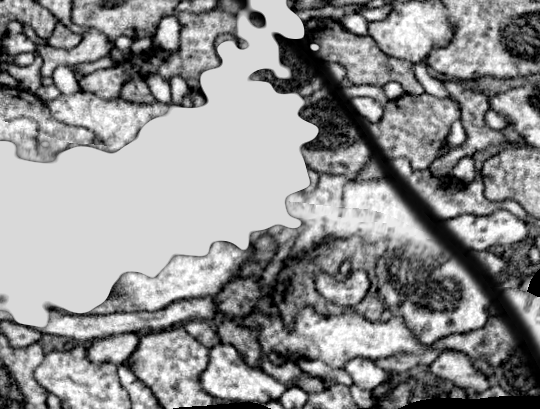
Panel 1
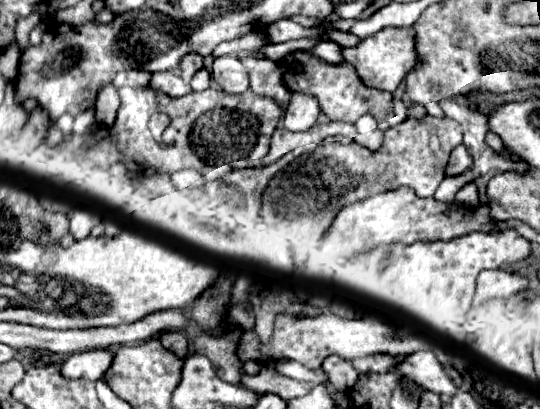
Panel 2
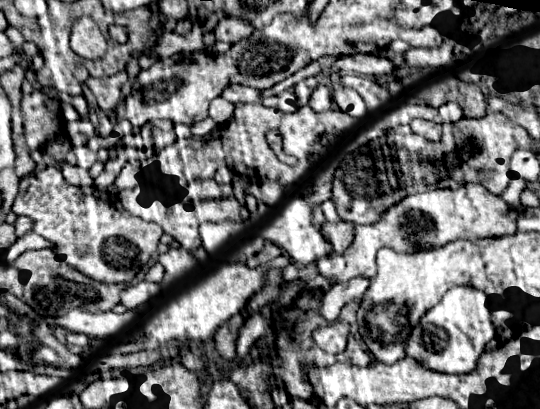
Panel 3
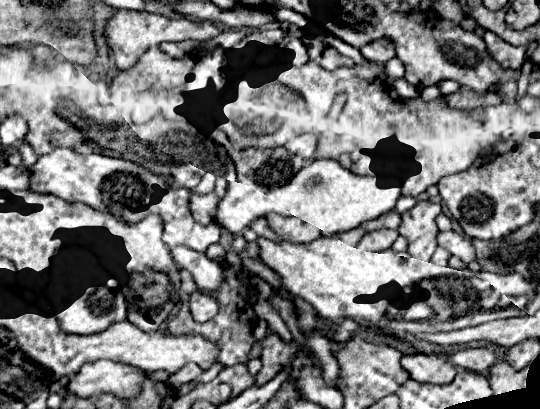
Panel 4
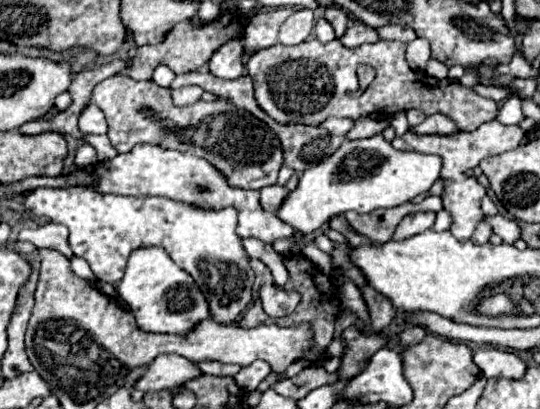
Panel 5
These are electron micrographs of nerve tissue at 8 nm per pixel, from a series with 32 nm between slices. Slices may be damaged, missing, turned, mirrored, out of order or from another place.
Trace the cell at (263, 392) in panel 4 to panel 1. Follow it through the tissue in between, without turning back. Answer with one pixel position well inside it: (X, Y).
(294, 399)

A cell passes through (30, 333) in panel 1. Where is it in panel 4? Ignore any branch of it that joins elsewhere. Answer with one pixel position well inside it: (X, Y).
(519, 356)

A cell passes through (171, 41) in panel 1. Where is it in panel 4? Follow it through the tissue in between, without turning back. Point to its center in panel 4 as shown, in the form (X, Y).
(393, 69)

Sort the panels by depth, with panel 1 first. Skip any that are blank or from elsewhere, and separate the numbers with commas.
1, 2, 5, 3, 4

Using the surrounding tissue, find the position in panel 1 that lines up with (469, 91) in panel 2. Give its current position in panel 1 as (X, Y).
(467, 71)

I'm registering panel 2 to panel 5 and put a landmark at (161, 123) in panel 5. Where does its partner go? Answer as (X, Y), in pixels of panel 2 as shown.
(389, 167)

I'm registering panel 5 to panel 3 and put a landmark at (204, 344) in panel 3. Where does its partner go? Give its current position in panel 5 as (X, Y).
(403, 316)

